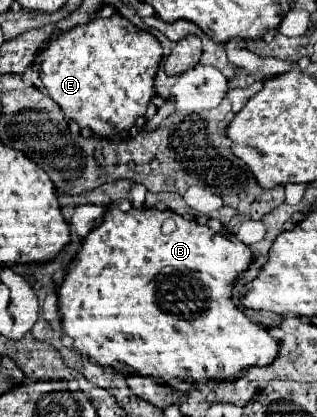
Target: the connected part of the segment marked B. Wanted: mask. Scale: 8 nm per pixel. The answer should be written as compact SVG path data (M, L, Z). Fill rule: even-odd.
M111 204L103 222L95 230L91 230L89 236L85 238L75 266L65 274L65 278L63 278L63 282L57 290L59 292L59 312L61 312L61 318L63 318L61 320L63 330L73 340L77 352L93 358L101 366L111 366L111 368L115 368L119 372L125 372L125 374L129 372L129 374L153 376L153 378L161 378L165 382L171 382L171 380L177 378L177 380L193 382L193 384L207 382L207 380L237 380L239 374L249 366L269 366L269 364L273 364L277 360L277 348L279 348L279 342L275 338L271 338L269 332L263 326L251 322L231 300L233 286L235 286L237 278L249 268L251 260L253 260L251 248L247 244L243 244L241 240L237 240L235 236L215 234L211 228L201 226L195 220L183 218L183 216L179 216L171 210L159 212L159 210L147 210L147 208L143 208L143 210L133 208L129 212L121 212L117 208L117 204Z

